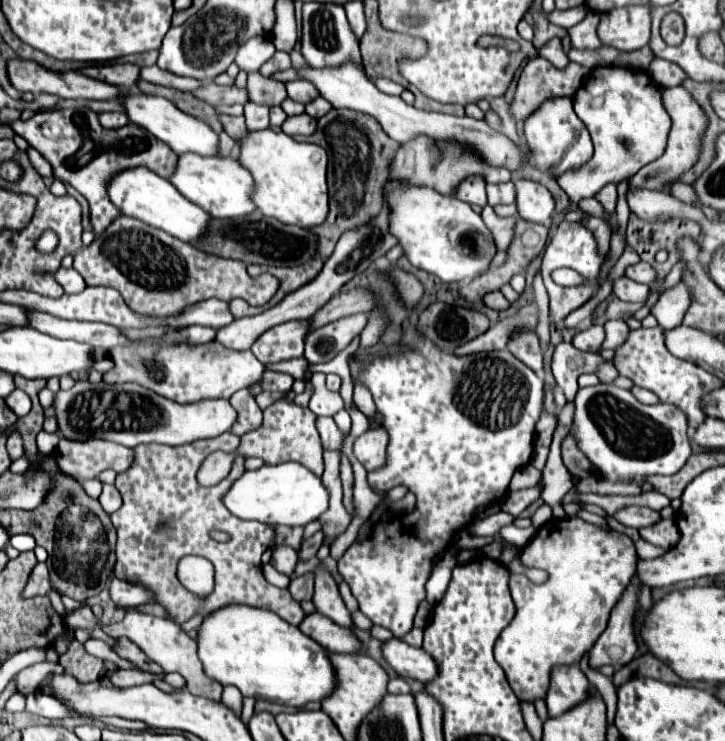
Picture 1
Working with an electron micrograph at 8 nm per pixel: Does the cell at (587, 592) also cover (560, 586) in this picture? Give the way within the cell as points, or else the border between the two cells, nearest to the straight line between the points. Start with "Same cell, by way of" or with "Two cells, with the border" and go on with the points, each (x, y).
Same cell, by way of (574, 592)

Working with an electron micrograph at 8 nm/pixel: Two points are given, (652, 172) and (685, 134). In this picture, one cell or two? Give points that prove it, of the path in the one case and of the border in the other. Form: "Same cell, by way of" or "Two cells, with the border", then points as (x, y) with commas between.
Same cell, by way of (661, 165), (672, 146)

